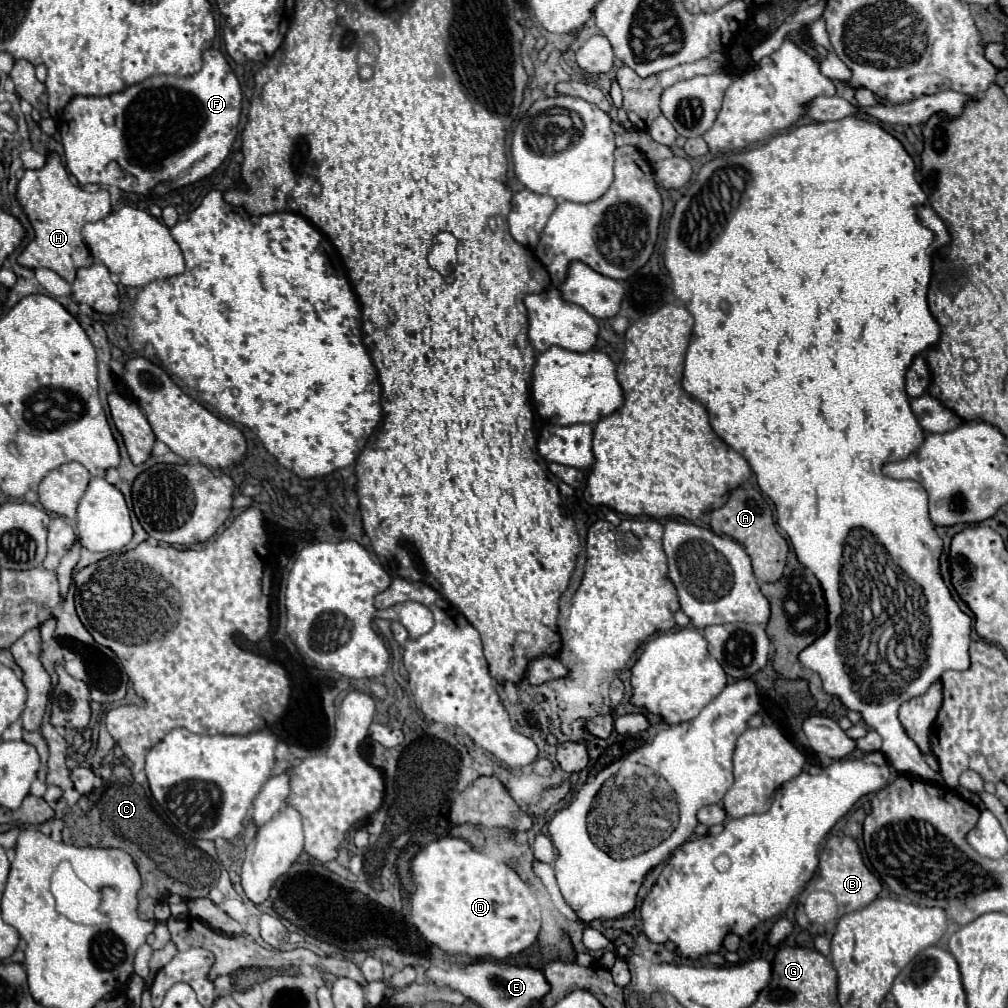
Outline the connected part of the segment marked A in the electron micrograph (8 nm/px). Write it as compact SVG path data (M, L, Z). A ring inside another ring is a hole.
M740 486L736 488L728 502L712 512L712 530L718 536L730 536L738 540L744 548L746 554L752 560L752 568L758 580L762 582L776 582L782 576L782 570L786 566L786 556L788 556L788 542L778 534L772 518L772 510L766 502L766 498L752 486Z

